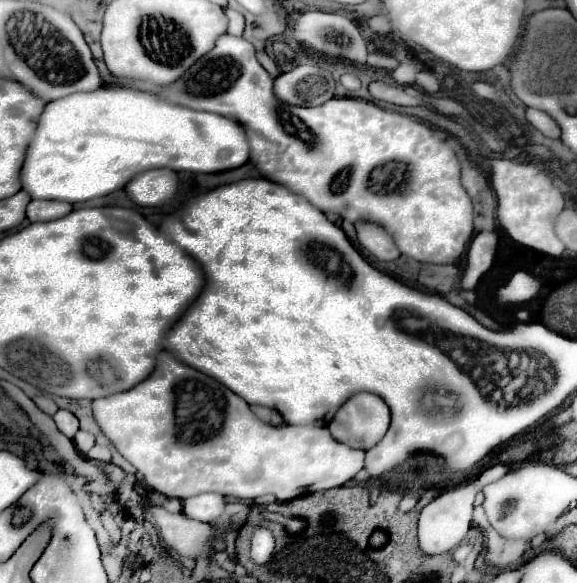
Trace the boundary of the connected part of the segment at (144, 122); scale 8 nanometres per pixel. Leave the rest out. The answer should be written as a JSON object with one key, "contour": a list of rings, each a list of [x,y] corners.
{"contour":[[[103,86],[99,92],[77,92],[61,100],[53,100],[39,116],[33,140],[27,146],[25,162],[21,168],[21,188],[33,200],[63,200],[85,202],[97,196],[107,196],[121,190],[135,172],[147,168],[171,168],[185,172],[213,174],[233,170],[249,160],[249,144],[243,126],[231,118],[223,118],[211,112],[195,112],[189,108],[175,108],[175,104],[163,104],[155,94],[143,92],[131,86]]]}

